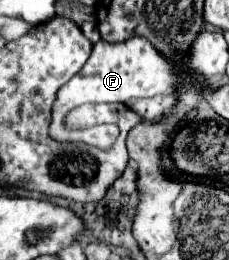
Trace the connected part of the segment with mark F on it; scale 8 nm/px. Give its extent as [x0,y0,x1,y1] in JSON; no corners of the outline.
[50,36,180,150]

